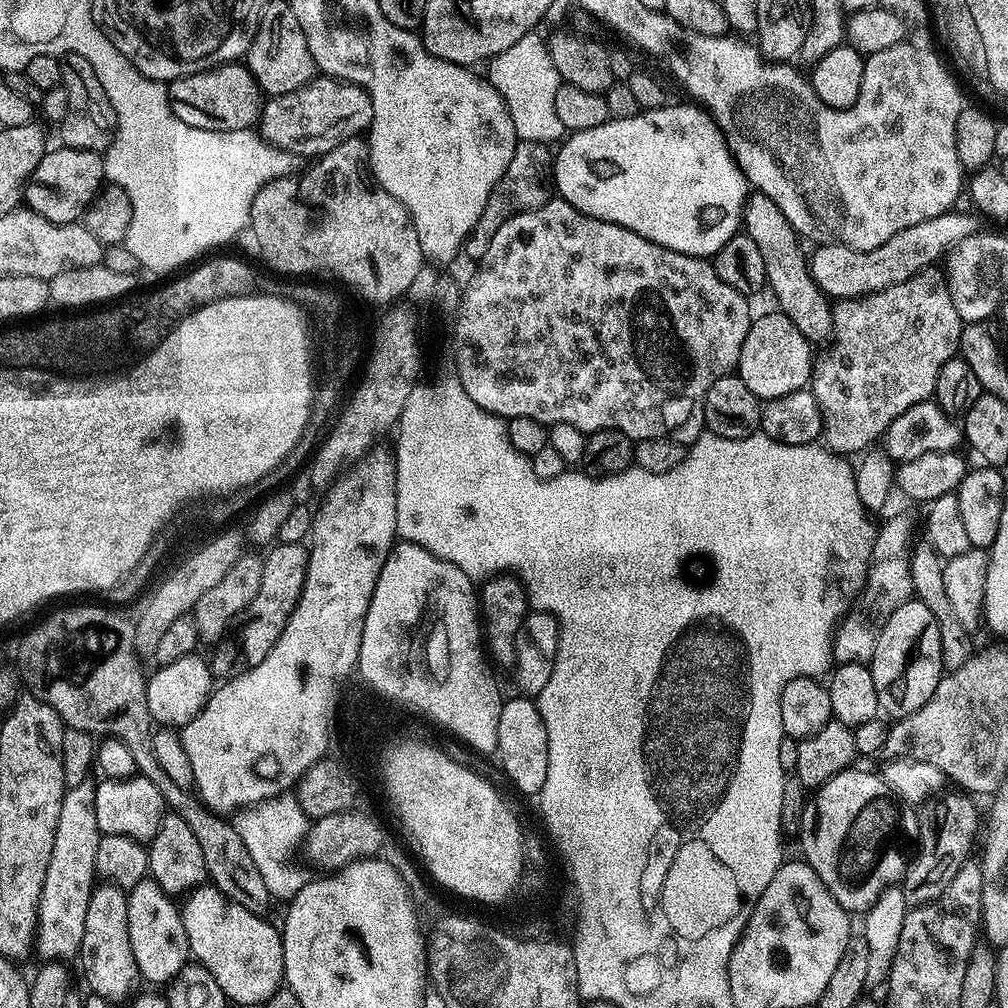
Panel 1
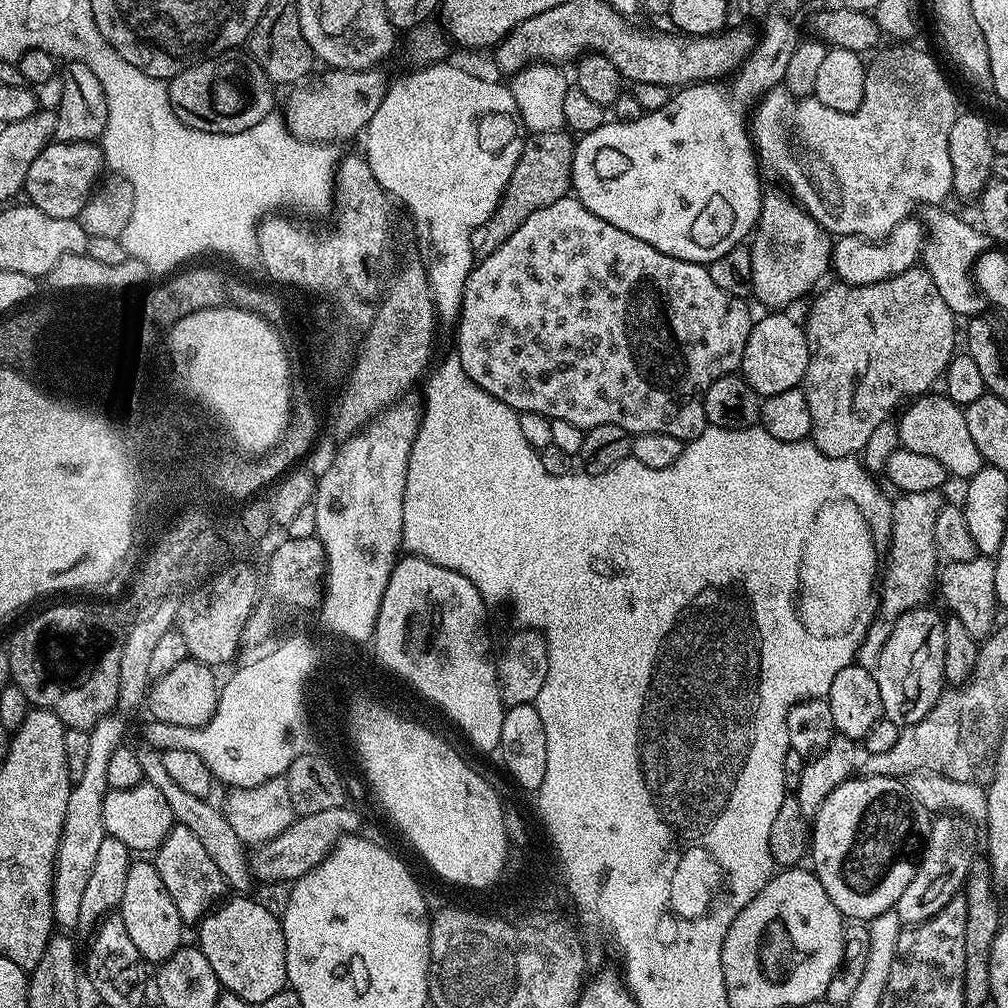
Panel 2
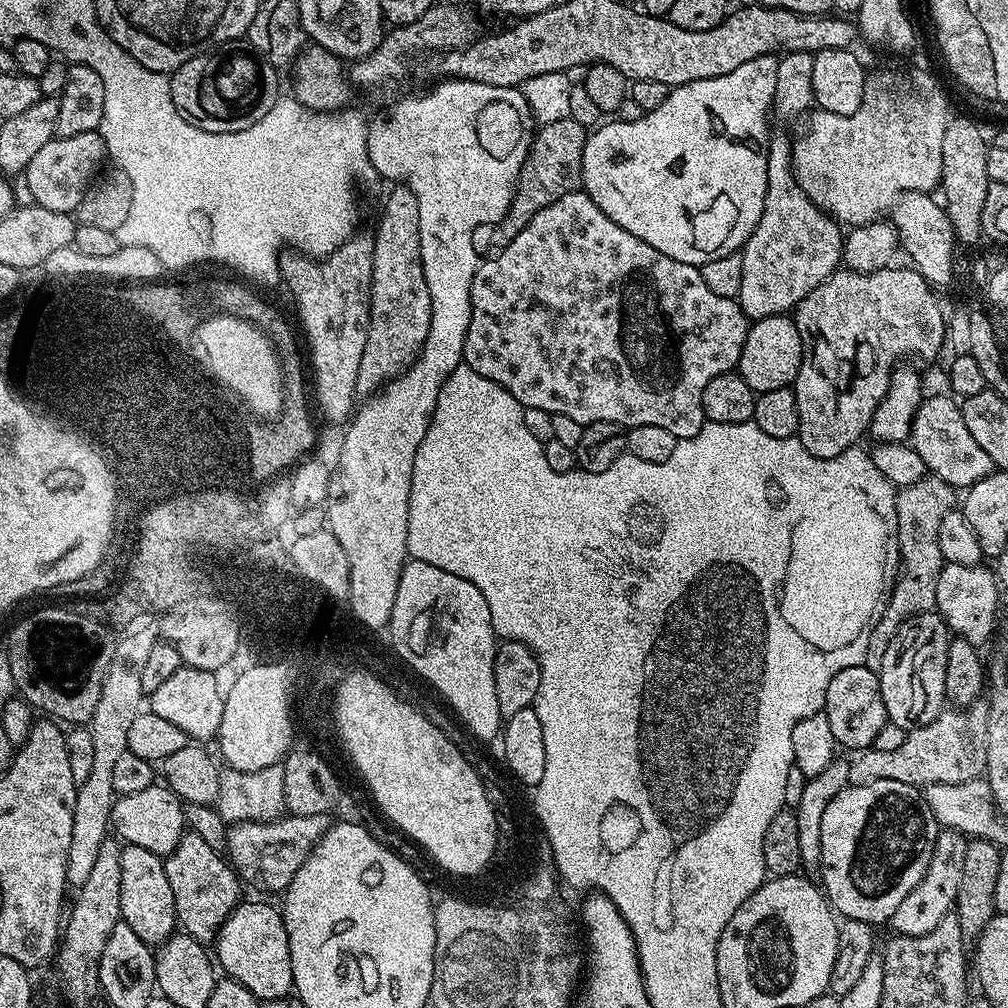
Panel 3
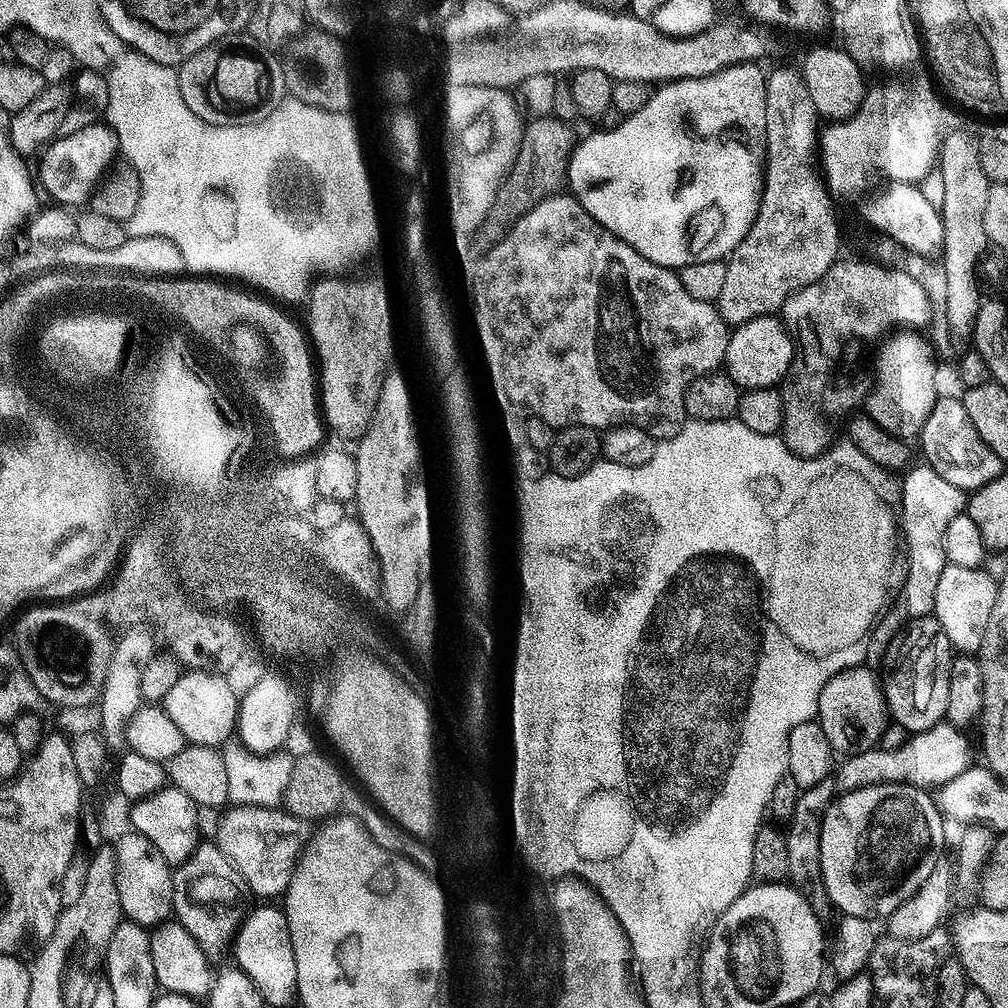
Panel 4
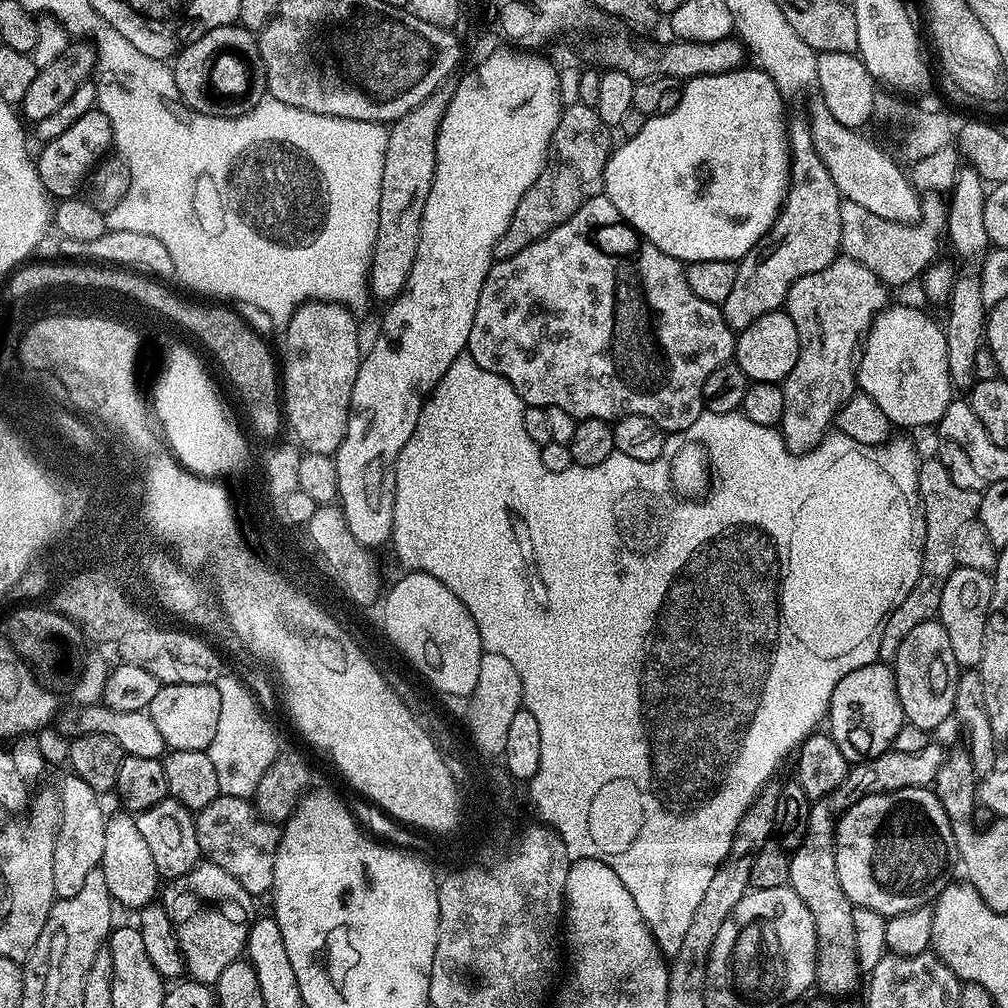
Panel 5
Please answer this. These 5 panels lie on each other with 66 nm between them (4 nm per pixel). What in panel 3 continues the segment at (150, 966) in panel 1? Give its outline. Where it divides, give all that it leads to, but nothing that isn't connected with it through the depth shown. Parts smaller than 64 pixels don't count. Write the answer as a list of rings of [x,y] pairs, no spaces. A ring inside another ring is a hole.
[[[135,842],[121,847],[122,858],[122,906],[120,919],[130,926],[149,946],[159,946],[177,931],[174,890],[170,890],[170,878],[166,878],[164,860],[154,854],[151,848],[144,848]]]

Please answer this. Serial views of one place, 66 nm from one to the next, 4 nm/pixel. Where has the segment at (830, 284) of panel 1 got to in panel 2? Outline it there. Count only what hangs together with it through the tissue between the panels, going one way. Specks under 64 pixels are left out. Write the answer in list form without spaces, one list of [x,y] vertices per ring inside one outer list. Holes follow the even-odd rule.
[[[909,218],[894,226],[885,240],[867,241],[862,236],[837,237],[832,247],[831,269],[841,283],[850,285],[872,285],[890,276],[904,273],[921,259],[926,239],[926,229],[919,219]]]

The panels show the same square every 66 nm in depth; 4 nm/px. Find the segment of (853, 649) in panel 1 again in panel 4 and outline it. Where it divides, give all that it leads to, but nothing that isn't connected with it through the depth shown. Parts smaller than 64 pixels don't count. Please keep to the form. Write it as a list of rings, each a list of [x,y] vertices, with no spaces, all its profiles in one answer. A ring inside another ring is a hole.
[[[920,462],[917,468],[909,467],[903,476],[898,508],[902,513],[902,540],[908,543],[908,581],[905,584],[903,581],[896,616],[885,615],[874,629],[874,641],[880,648],[886,647],[892,639],[893,643],[909,622],[933,615],[934,590],[938,590],[938,578],[942,578],[942,570],[949,564],[944,549],[946,528],[954,522],[954,518],[966,512],[966,494],[963,490],[946,482],[946,478],[942,478],[942,474],[926,462]]]

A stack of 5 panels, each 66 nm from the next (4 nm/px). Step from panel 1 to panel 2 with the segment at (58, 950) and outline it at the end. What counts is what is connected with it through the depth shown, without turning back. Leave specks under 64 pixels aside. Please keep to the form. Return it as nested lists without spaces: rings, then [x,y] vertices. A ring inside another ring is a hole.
[[[116,714],[103,716],[88,732],[90,751],[82,778],[72,785],[70,802],[66,802],[66,822],[62,826],[62,838],[58,842],[56,869],[52,883],[52,918],[55,927],[60,930],[72,930],[78,925],[78,914],[81,913],[82,897],[86,891],[90,870],[102,846],[104,831],[104,796],[109,792],[106,782],[106,769],[114,750],[125,743],[124,724]]]

